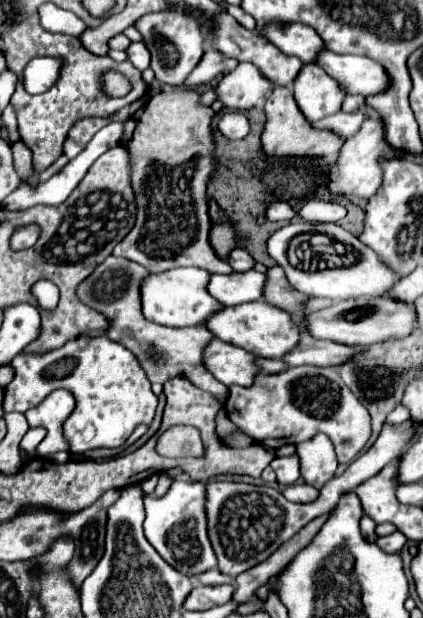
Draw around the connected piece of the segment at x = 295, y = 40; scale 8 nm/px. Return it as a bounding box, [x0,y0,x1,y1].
[262,23,326,63]

